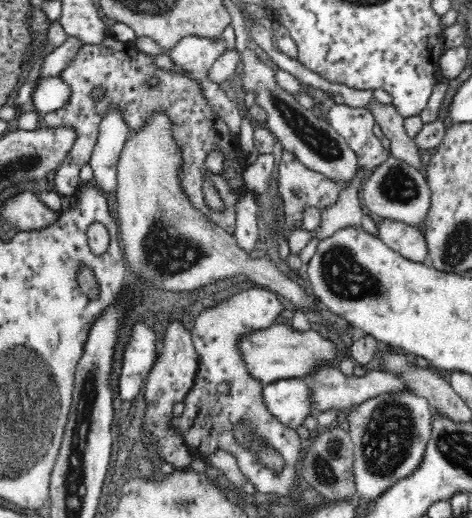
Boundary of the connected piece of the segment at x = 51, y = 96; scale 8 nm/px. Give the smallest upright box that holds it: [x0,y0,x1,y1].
[33,77,72,115]

